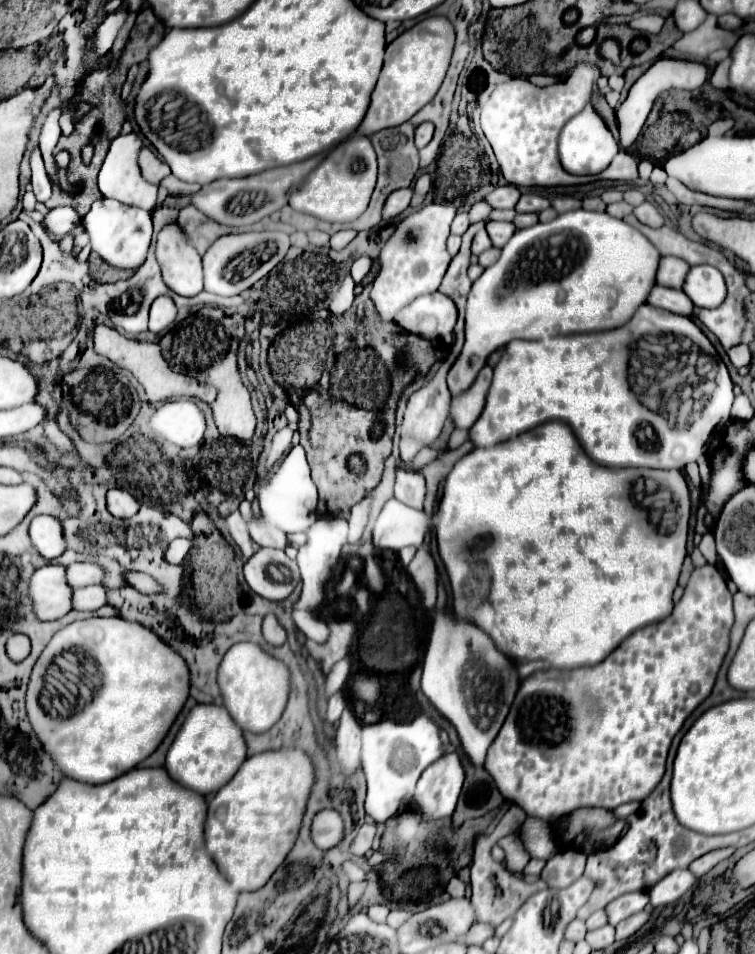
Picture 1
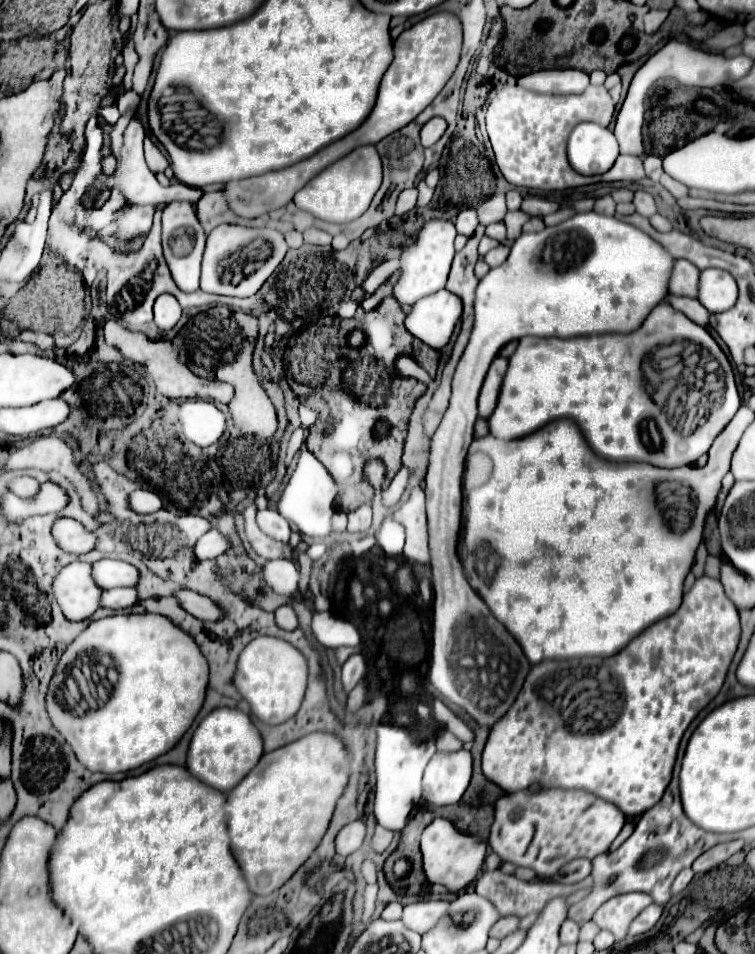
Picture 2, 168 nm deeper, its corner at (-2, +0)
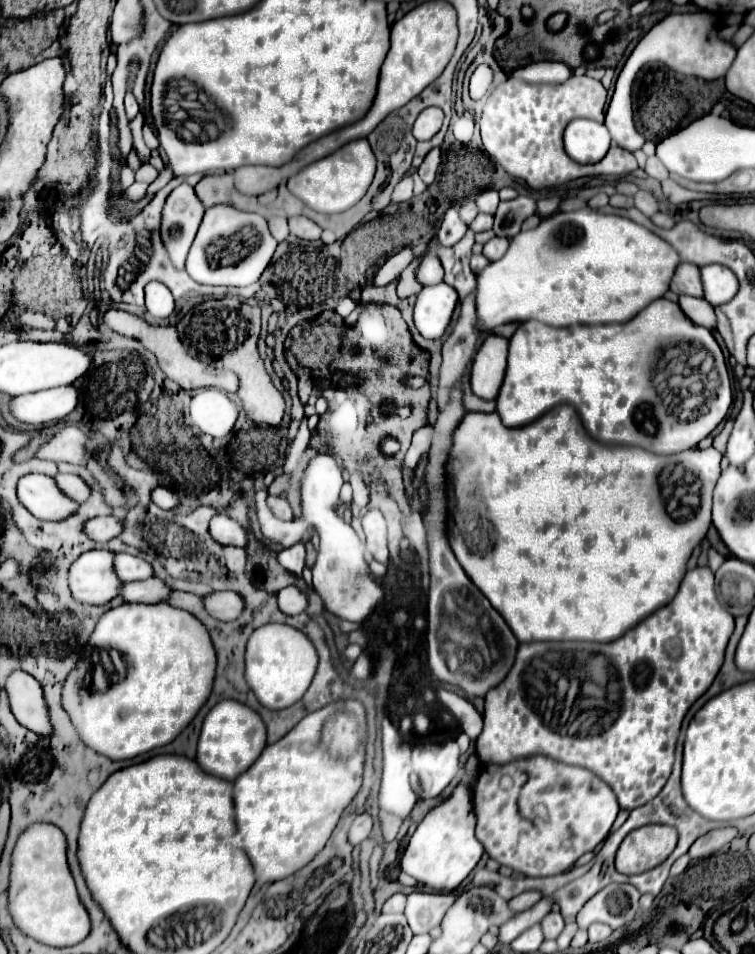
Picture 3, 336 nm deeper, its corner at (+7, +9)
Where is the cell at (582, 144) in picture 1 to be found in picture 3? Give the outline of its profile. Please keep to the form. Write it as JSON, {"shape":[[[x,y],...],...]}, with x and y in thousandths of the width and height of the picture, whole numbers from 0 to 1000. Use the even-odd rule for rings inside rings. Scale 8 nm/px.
{"shape":[[[759,125],[748,135],[748,158],[764,171],[791,171],[807,158],[807,137],[783,125]]]}

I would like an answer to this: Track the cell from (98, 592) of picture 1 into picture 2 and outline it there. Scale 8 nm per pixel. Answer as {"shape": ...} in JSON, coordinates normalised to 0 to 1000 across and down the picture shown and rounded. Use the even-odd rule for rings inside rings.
{"shape":[[[151,616],[151,618],[138,618],[135,621],[135,637],[148,637],[148,639],[162,639],[175,633],[180,633],[180,618],[177,616]]]}

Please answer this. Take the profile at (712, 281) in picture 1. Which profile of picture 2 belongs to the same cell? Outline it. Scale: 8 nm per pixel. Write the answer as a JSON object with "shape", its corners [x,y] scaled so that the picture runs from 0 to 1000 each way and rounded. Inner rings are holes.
{"shape":[[[935,281],[927,285],[927,298],[925,298],[925,314],[927,319],[948,329],[967,325],[975,319],[977,302],[972,291],[954,281]]]}

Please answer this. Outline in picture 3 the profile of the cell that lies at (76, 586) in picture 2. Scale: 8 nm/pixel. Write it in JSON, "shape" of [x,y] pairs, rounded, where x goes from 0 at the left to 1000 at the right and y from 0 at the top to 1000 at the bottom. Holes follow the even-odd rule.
{"shape":[[[126,575],[110,580],[91,596],[91,615],[102,630],[139,634],[160,619],[163,609],[150,596],[150,578]]]}

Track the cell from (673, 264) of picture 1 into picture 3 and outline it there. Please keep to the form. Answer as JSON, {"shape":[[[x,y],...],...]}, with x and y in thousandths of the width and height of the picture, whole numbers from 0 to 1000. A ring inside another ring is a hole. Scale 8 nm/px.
{"shape":[[[899,276],[894,290],[889,295],[889,305],[897,309],[915,309],[915,311],[931,311],[931,299],[928,299],[928,286],[923,278],[915,276]]]}

